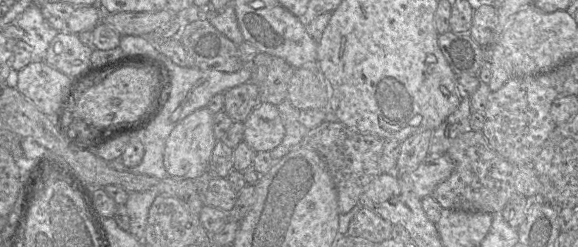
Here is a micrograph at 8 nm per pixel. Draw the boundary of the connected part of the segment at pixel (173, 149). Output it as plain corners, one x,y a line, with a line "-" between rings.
205,107
181,120
171,131
164,150
164,166
173,178
198,180
208,174
209,161
217,142
213,132
213,116

